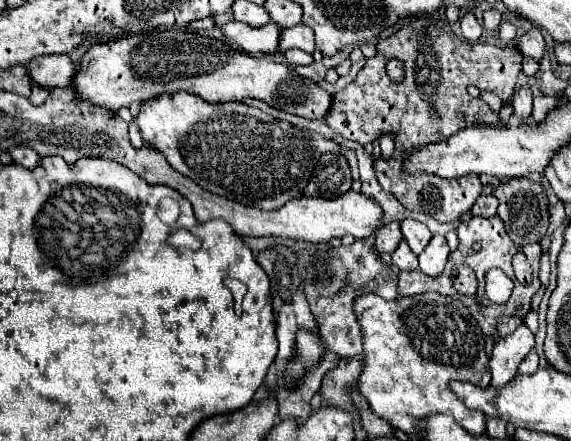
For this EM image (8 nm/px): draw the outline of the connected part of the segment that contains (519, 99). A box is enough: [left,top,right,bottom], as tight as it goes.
[512,86,532,122]

